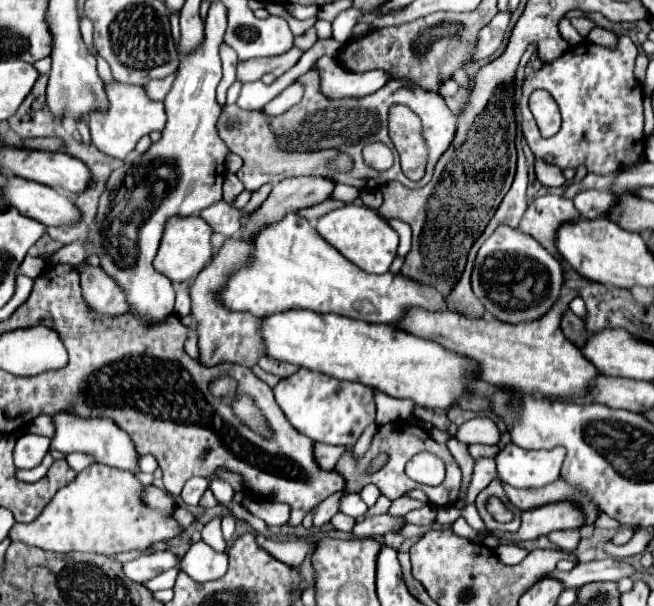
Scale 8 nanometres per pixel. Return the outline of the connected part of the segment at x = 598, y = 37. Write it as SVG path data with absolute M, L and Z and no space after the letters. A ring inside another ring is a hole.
M595 26L587 36L588 42L593 44L607 44L607 46L615 46L617 42L617 34L611 34L609 30L601 28L601 26Z

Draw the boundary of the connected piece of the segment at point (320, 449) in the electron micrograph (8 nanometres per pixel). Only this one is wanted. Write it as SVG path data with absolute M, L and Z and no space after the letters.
M315 444L315 454L317 454L317 464L325 470L333 470L339 458L343 456L347 448L345 446L329 446L329 444Z

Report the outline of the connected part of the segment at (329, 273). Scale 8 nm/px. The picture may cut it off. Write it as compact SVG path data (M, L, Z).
M287 214L281 222L263 228L255 236L255 260L249 268L229 278L221 300L231 310L253 312L259 318L289 310L313 310L321 314L339 314L365 322L395 324L411 308L447 310L449 300L429 284L421 284L403 274L385 272L373 276L341 256L317 230L301 216Z

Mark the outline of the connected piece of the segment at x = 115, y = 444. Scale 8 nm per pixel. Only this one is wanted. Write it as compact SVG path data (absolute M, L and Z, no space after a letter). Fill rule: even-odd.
M59 412L53 416L53 426L55 426L55 434L51 438L53 450L65 452L65 454L83 452L83 454L91 454L99 464L115 466L115 468L129 470L129 472L139 470L137 452L129 434L125 434L111 418L81 418L71 412Z

